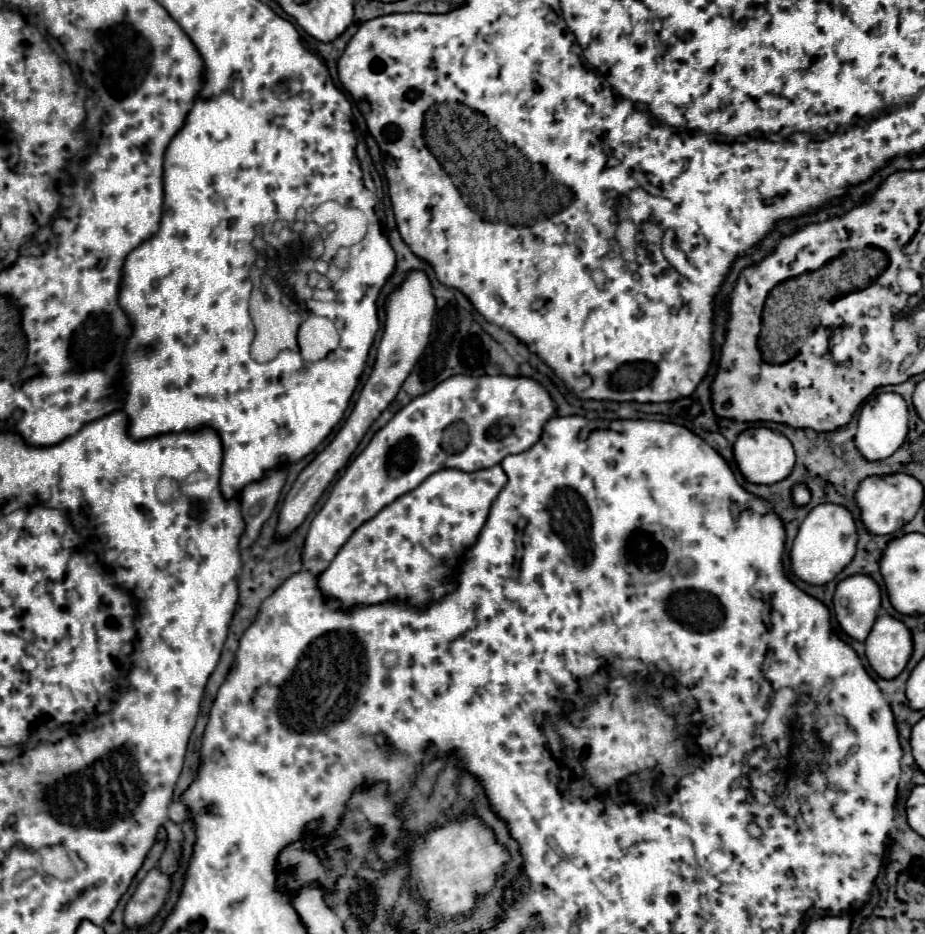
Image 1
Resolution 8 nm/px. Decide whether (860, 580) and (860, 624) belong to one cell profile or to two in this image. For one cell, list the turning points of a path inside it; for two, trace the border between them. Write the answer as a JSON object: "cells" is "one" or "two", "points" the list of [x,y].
{"cells":"one","points":[[855,605]]}

